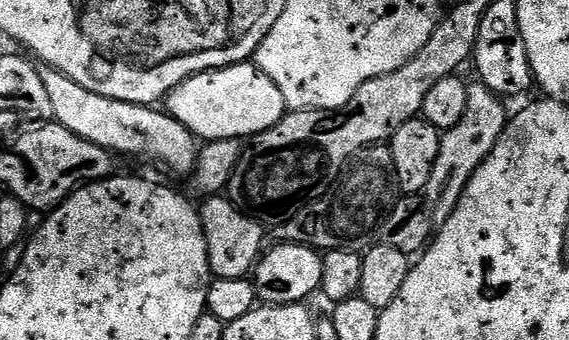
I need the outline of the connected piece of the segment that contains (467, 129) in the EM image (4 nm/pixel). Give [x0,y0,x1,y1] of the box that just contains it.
[426,82,510,225]

